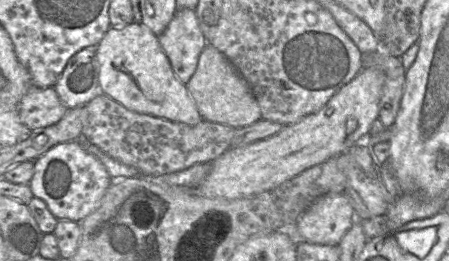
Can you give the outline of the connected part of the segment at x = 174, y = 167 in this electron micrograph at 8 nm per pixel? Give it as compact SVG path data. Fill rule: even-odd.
M99 93L86 105L87 120L82 137L119 162L135 167L141 176L157 176L190 168L198 163L213 162L231 147L236 128L202 120L196 125L167 120L161 117L137 113L127 109L104 93Z

